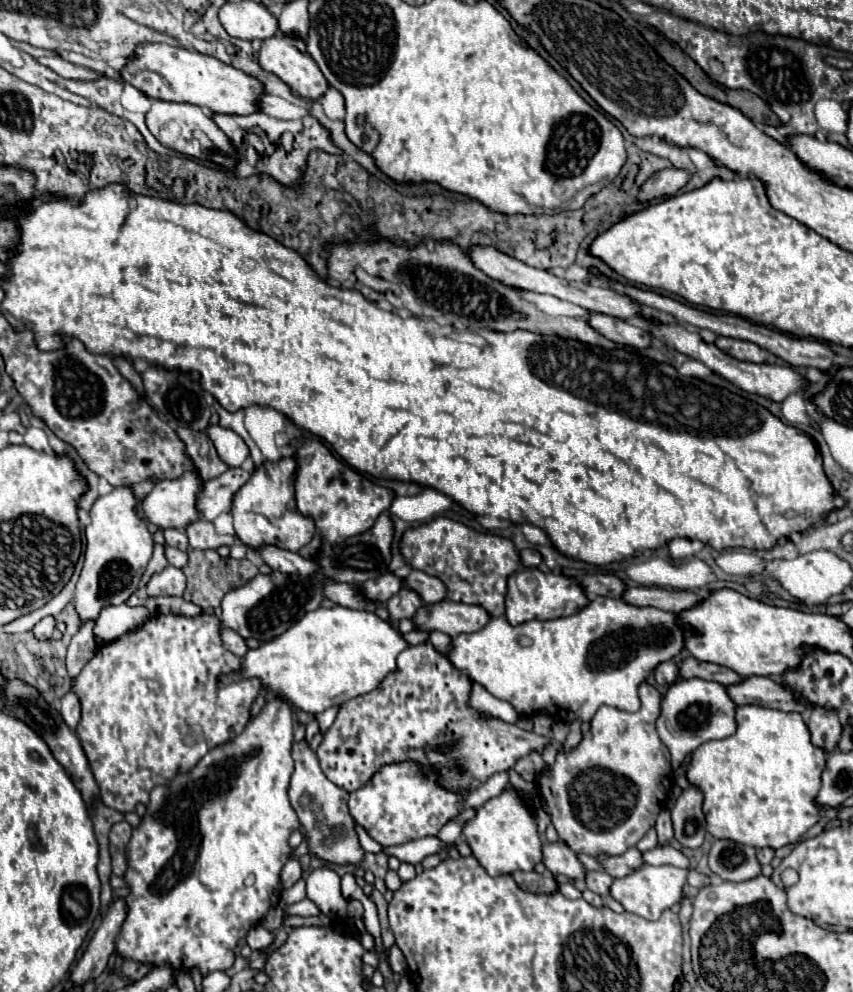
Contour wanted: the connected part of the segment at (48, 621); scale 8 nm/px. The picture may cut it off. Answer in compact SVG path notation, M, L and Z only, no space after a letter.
M47 616L47 618L43 618L41 622L37 622L31 632L33 632L33 636L35 636L37 640L47 640L47 638L51 638L53 630L55 630L55 618L53 618L53 616Z

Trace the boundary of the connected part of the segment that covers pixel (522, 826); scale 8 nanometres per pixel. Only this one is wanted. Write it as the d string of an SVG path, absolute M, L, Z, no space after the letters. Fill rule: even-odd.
M503 792L475 810L475 816L463 824L463 836L473 850L473 856L487 870L489 876L511 874L517 870L533 870L541 862L541 836L537 832L531 810L521 800L519 792Z

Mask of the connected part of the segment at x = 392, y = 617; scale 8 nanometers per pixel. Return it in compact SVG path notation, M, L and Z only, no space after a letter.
M401 588L395 596L391 596L391 600L387 600L387 610L389 610L389 622L395 624L403 620L403 618L411 618L415 614L415 610L421 606L423 602L419 600L419 596L415 592L411 592L409 588Z

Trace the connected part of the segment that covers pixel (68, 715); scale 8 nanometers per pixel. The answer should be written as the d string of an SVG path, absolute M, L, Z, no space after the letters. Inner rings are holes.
M69 692L69 694L65 694L65 696L59 700L59 704L61 704L61 716L63 716L65 724L67 724L71 730L75 730L75 726L79 724L79 718L81 718L79 698L77 698L73 692Z

